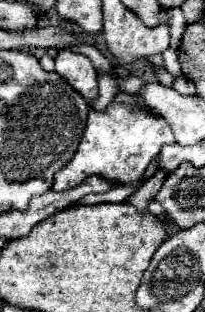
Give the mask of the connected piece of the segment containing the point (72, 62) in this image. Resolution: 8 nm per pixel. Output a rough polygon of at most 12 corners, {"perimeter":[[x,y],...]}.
{"perimeter":[[59,50],[55,72],[87,102],[97,98],[97,70],[87,56]]}

